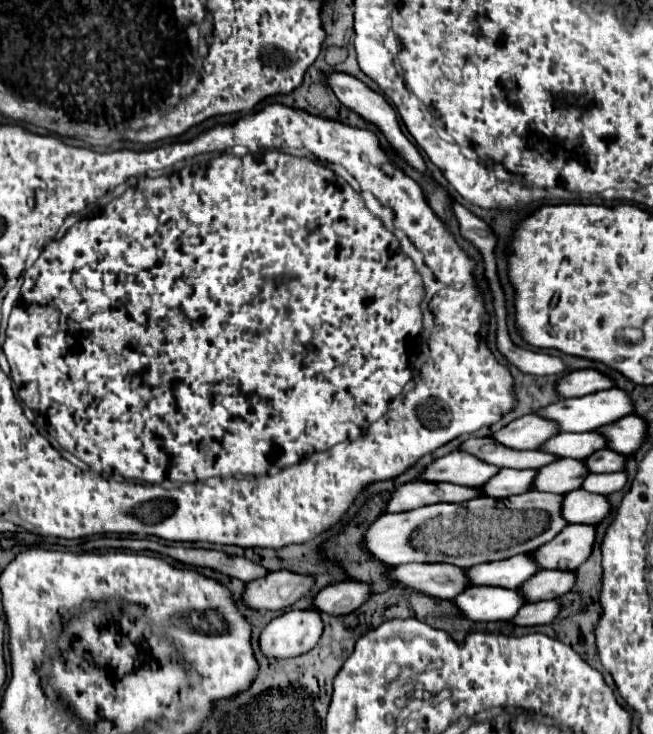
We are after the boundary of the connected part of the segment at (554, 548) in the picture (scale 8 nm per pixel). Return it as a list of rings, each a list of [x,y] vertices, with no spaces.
[[[571,524],[567,526],[551,544],[543,544],[535,556],[543,568],[555,570],[575,570],[583,564],[595,544],[595,526],[589,524]]]

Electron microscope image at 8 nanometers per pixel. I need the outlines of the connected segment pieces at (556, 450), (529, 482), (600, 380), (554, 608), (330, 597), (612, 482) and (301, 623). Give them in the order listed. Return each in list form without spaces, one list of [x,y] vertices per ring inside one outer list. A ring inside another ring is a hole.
[[[563,432],[559,436],[553,436],[547,440],[541,450],[551,452],[559,458],[577,458],[585,460],[583,456],[573,456],[573,454],[593,454],[601,448],[607,448],[607,438],[603,434],[595,432]]]
[[[501,468],[499,476],[495,476],[495,480],[489,480],[483,486],[483,492],[487,496],[513,496],[513,494],[523,494],[527,490],[533,488],[537,470],[511,470],[511,468]]]
[[[585,368],[585,370],[573,370],[563,376],[563,380],[557,384],[557,390],[563,398],[573,398],[573,396],[587,396],[593,392],[609,390],[613,388],[615,382],[601,374],[599,370]]]
[[[539,600],[539,602],[531,602],[525,604],[519,614],[513,618],[515,624],[519,626],[541,626],[541,624],[549,624],[553,622],[561,612],[561,600]]]
[[[345,580],[345,582],[337,582],[323,588],[315,596],[313,604],[321,612],[341,616],[341,614],[355,612],[363,602],[367,602],[369,596],[371,596],[369,584],[359,580]]]
[[[611,472],[611,474],[589,474],[583,482],[583,488],[587,492],[597,494],[613,494],[621,490],[627,484],[627,472]]]
[[[289,610],[271,620],[261,632],[261,650],[267,656],[291,658],[313,650],[325,630],[315,610]]]

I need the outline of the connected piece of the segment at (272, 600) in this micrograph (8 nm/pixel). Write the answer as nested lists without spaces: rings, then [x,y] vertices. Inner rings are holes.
[[[289,570],[269,572],[259,580],[247,584],[245,604],[257,610],[283,610],[311,592],[315,578]]]

